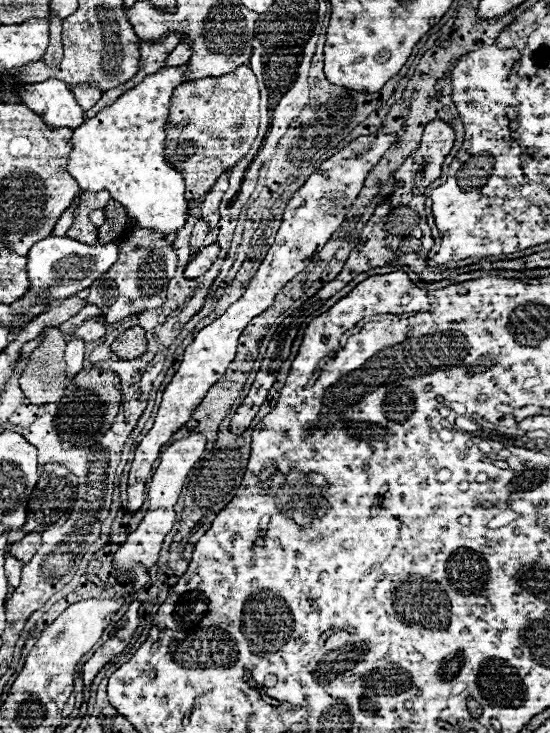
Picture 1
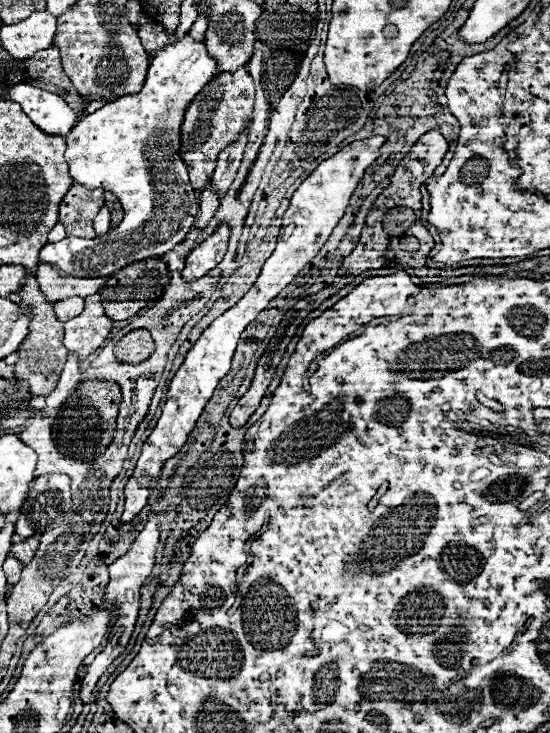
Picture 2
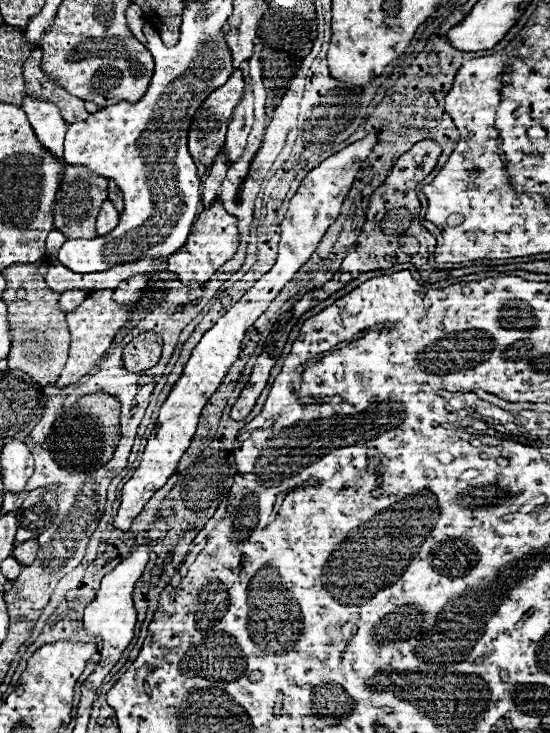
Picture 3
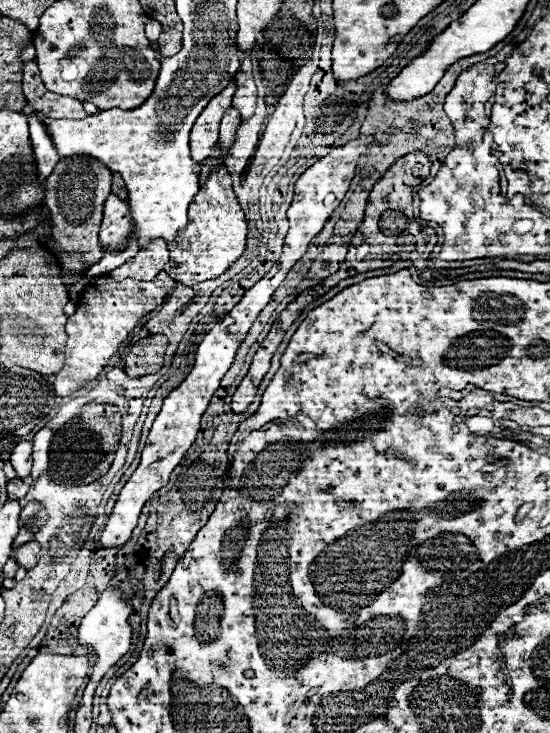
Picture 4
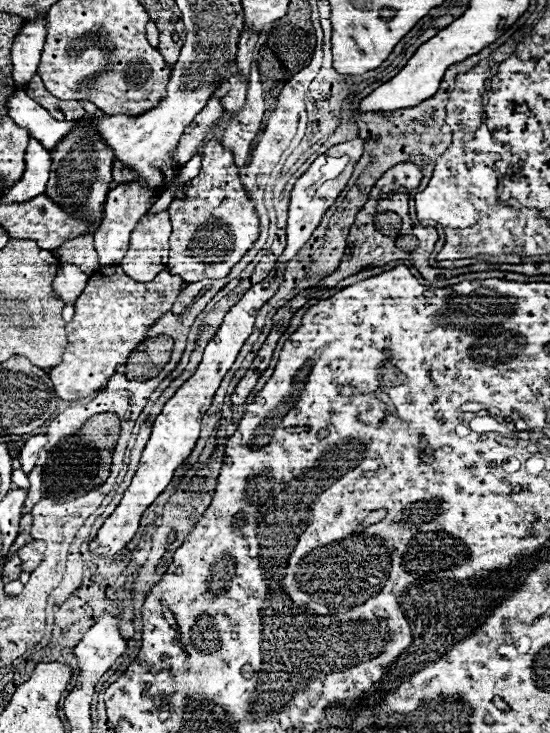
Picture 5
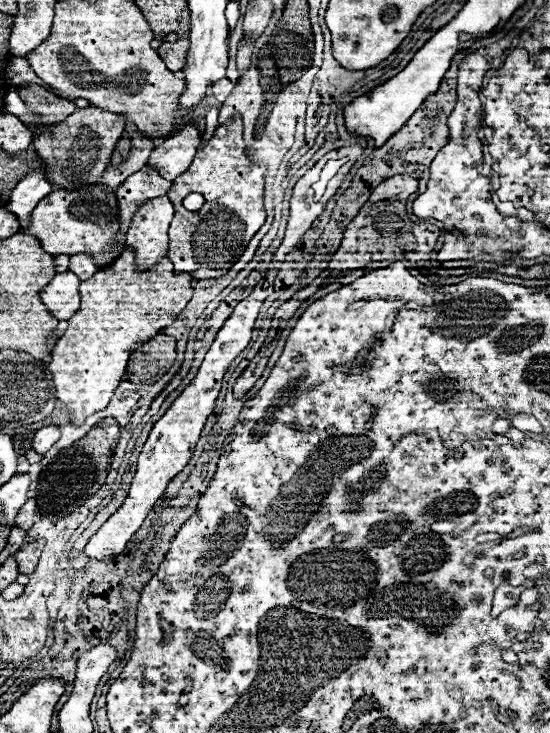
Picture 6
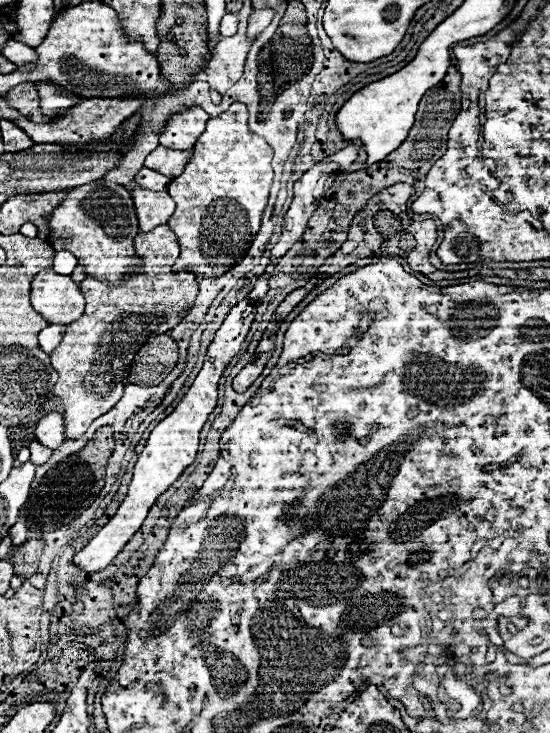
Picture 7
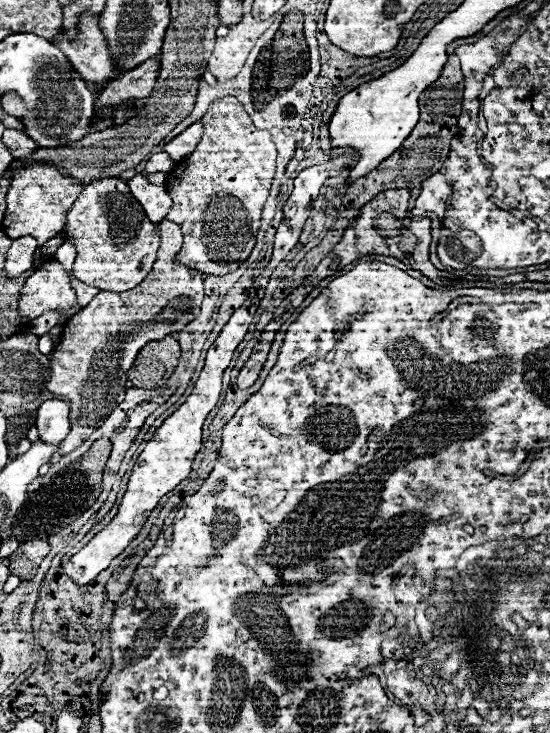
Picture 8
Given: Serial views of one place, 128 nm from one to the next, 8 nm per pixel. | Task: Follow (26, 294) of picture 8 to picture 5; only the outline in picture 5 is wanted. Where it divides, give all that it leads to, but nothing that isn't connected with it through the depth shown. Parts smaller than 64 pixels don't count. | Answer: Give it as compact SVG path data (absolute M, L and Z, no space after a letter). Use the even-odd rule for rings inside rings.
M60 264L60 270L54 280L54 290L60 300L66 304L74 304L80 296L80 290L84 290L84 282L88 282L88 276L72 264Z

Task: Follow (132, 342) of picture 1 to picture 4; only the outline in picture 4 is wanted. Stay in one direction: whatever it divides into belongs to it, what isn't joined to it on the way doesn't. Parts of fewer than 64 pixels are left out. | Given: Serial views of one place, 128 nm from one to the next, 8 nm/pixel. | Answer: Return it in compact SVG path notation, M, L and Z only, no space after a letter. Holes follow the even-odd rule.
M162 334L140 338L124 358L124 372L132 378L156 374L162 368L168 340Z

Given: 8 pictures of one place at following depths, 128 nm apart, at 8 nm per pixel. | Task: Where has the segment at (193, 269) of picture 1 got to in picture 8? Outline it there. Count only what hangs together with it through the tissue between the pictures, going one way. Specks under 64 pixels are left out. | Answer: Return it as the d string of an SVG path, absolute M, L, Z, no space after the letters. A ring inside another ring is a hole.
M232 96L214 102L202 122L204 134L200 144L190 156L178 160L174 170L168 174L166 190L172 196L174 206L168 212L166 220L176 222L184 234L184 246L176 256L178 264L204 270L204 274L224 276L228 272L234 272L250 256L256 244L256 234L260 230L260 214L274 178L276 148L270 140L270 134L256 128L244 106Z

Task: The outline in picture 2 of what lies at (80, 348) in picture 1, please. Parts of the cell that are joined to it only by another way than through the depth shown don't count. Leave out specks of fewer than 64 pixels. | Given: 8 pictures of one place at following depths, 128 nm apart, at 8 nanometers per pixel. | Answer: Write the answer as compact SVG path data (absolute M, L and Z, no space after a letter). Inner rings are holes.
M70 354L66 360L66 366L62 370L60 382L58 382L56 390L46 398L46 408L42 412L46 416L50 416L72 394L72 390L76 390L78 384L80 384L80 360L76 358L76 354Z

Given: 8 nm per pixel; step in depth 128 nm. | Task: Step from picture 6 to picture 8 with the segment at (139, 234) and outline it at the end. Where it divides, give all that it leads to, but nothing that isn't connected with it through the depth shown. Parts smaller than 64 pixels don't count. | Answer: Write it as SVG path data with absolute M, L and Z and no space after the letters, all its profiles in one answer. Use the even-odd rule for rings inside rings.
M136 174L128 182L128 186L134 198L140 202L140 206L144 206L144 212L152 224L158 224L166 218L168 210L172 208L172 198L164 186L150 184L144 174Z

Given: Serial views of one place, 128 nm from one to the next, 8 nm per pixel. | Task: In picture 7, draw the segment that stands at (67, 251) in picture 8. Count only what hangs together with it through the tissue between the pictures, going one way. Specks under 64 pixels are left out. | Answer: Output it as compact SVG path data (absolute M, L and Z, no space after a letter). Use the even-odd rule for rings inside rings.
M60 250L60 252L56 252L56 256L54 256L54 266L52 266L52 268L54 268L58 274L68 276L68 274L72 274L72 272L74 272L76 262L78 262L78 260L76 260L70 252Z

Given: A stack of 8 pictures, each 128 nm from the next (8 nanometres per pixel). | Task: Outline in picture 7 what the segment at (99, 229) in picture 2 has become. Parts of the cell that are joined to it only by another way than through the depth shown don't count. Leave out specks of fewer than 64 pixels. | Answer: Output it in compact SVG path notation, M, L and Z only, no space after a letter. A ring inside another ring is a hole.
M142 168L134 178L134 184L144 186L144 190L164 190L166 192L168 182L170 182L170 178L162 176L160 172L154 172L150 168Z

